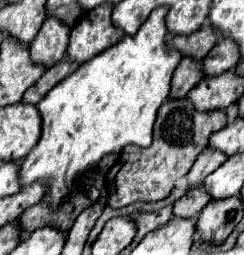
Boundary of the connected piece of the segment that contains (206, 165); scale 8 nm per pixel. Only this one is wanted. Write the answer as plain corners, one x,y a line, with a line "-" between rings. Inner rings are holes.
205,147
205,149
201,151
201,155
197,157
193,169
187,173
189,185
201,185
203,179
205,179
211,171
215,171
221,163
225,163
225,159
227,159
227,155
223,155
221,151

